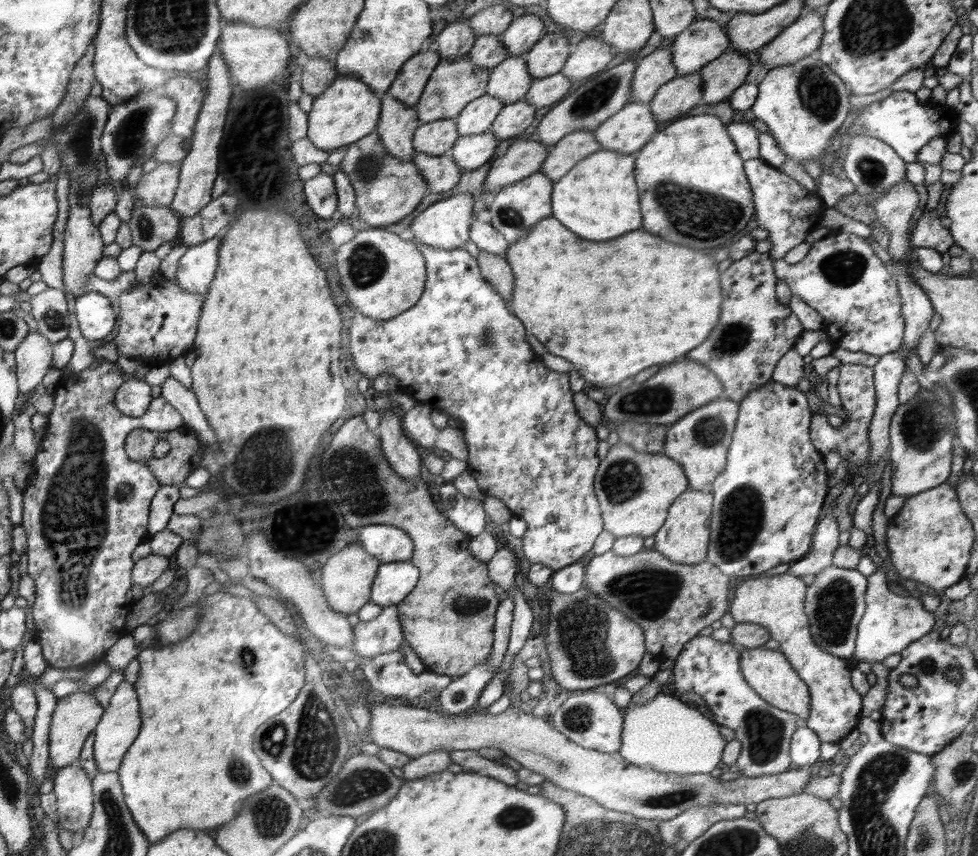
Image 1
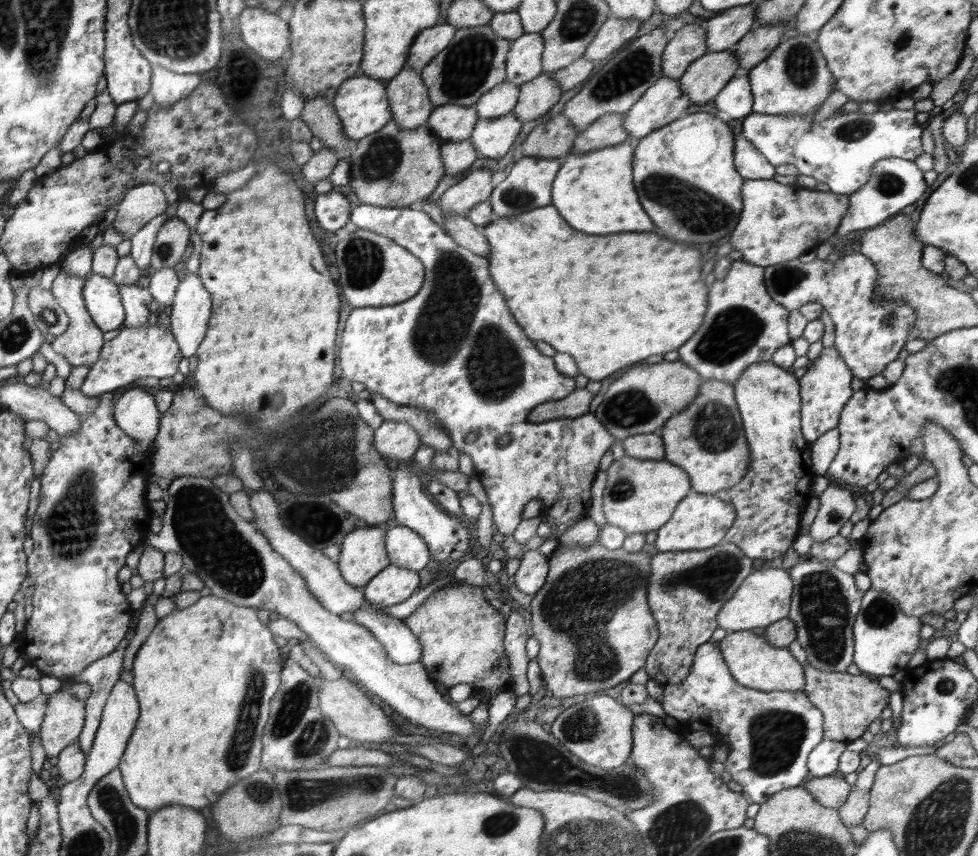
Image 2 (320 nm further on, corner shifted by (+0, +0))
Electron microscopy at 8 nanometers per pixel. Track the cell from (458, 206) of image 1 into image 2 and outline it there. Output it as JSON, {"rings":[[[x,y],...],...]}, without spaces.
{"rings":[[[480,168],[450,186],[438,200],[444,216],[448,213],[465,216],[470,208],[485,201],[493,191],[492,176],[487,168]]]}

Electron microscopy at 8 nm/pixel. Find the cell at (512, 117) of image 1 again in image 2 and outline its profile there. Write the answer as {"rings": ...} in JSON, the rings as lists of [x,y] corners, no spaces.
{"rings":[[[540,74],[519,87],[516,107],[511,110],[521,123],[546,114],[562,97],[562,89],[551,74]]]}

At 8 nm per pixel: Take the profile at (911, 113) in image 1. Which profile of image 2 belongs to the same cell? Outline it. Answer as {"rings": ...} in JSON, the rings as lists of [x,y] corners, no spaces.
{"rings":[[[894,106],[890,112],[862,114],[850,112],[841,114],[839,111],[828,116],[822,122],[813,123],[807,116],[778,116],[751,113],[742,120],[741,135],[753,144],[762,156],[775,168],[781,164],[794,164],[800,175],[811,176],[817,182],[826,183],[829,190],[847,197],[854,194],[862,185],[868,183],[872,168],[878,160],[890,157],[911,160],[923,154],[921,136],[923,125],[916,123],[916,110],[899,110]]]}

